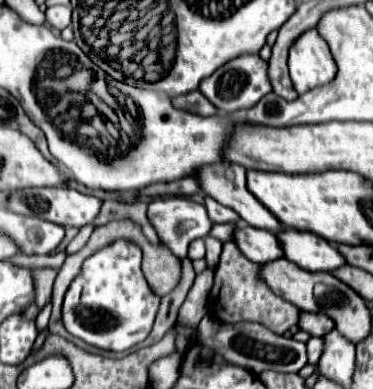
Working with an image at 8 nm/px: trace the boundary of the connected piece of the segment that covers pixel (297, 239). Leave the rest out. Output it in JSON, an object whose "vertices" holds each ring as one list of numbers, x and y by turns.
{"vertices":[[286,230,286,234,278,234,278,238,282,238,282,246,286,246,286,260,292,260,308,272,334,272,346,266,338,248,312,232]]}

